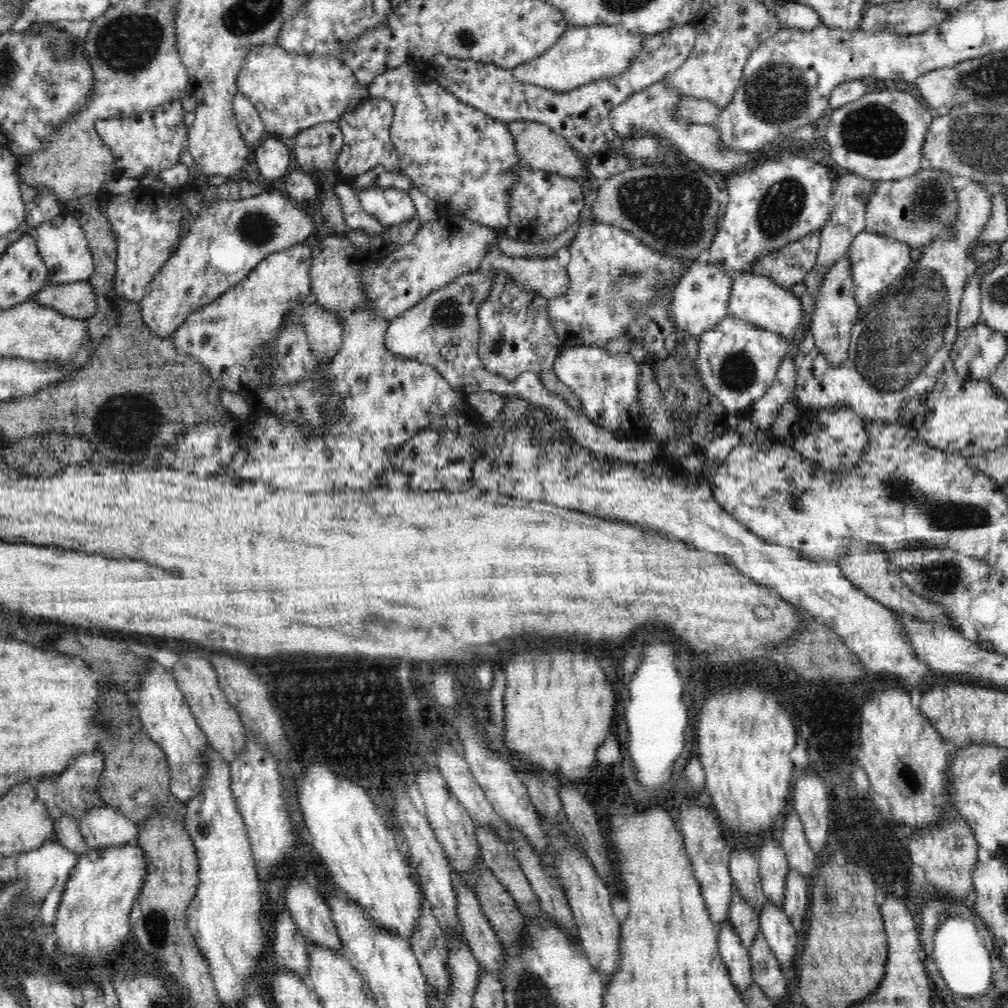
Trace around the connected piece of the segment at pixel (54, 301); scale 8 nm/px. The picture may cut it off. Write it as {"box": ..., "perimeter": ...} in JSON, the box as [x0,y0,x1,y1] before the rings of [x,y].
{"box":[32,281,98,320],"perimeter":[[[89,281],[42,287],[32,301],[50,306],[64,316],[87,320],[98,312],[96,293]]]}

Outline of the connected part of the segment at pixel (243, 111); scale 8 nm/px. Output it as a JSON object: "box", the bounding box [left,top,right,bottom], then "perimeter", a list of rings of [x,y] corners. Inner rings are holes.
{"box":[232,93,265,147],"perimeter":[[[237,93],[232,104],[236,122],[238,123],[240,133],[242,133],[242,139],[250,147],[253,142],[258,142],[260,136],[264,134],[265,124],[254,103],[250,102],[247,96]]]}

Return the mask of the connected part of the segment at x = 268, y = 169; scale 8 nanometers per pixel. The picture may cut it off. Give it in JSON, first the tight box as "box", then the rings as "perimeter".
{"box":[255,135,290,182],"perimeter":[[[272,135],[255,150],[260,174],[270,182],[282,178],[290,162],[290,142]]]}

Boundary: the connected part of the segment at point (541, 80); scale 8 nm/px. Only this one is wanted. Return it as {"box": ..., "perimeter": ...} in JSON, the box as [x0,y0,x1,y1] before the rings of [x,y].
{"box":[513,25,648,92],"perimeter":[[[568,25],[552,48],[513,68],[513,78],[552,92],[568,92],[592,82],[616,79],[626,73],[632,60],[636,60],[646,38],[648,35],[640,35],[620,25]]]}

